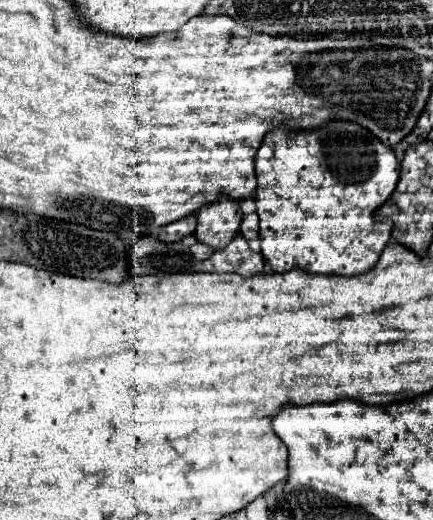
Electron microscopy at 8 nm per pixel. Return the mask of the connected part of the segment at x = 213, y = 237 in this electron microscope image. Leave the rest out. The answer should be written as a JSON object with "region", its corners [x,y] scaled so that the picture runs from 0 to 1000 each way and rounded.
{"region":[[[508,377],[499,388],[471,392],[457,404],[457,465],[480,469],[494,481],[517,477],[522,465],[531,465],[531,458],[540,458],[540,450],[550,446],[559,415],[564,412],[554,404],[554,388],[545,388],[540,381]]]}

